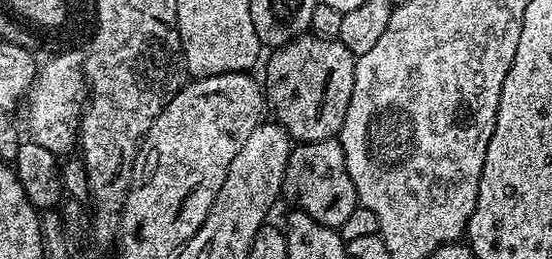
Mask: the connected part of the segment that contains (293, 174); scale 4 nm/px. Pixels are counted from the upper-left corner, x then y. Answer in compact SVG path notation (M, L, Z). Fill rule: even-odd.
M337 139L317 140L311 144L299 143L288 158L282 190L285 199L290 199L295 209L306 212L316 218L316 222L335 230L341 229L348 214L359 207L356 186L352 184L344 150Z

